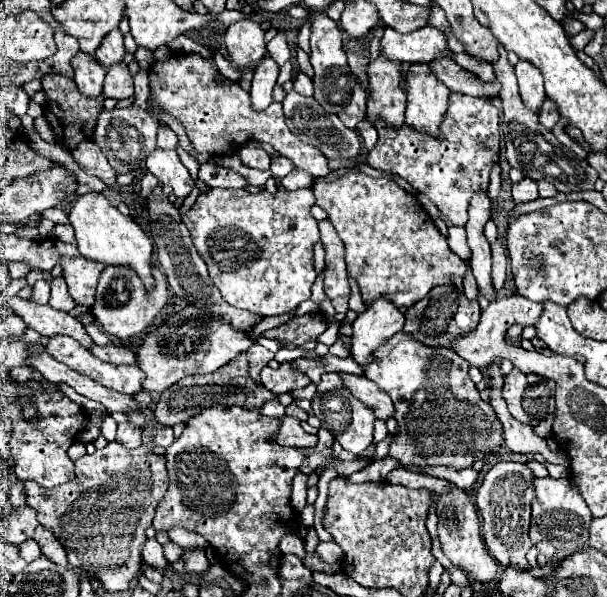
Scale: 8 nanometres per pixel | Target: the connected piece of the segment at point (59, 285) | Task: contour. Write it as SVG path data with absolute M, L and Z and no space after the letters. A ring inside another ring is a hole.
M61 276L51 280L51 300L49 300L49 306L61 308L63 312L71 312L71 310L75 308L75 302L73 302L73 298L69 296L67 284L65 284L65 280L63 280Z

